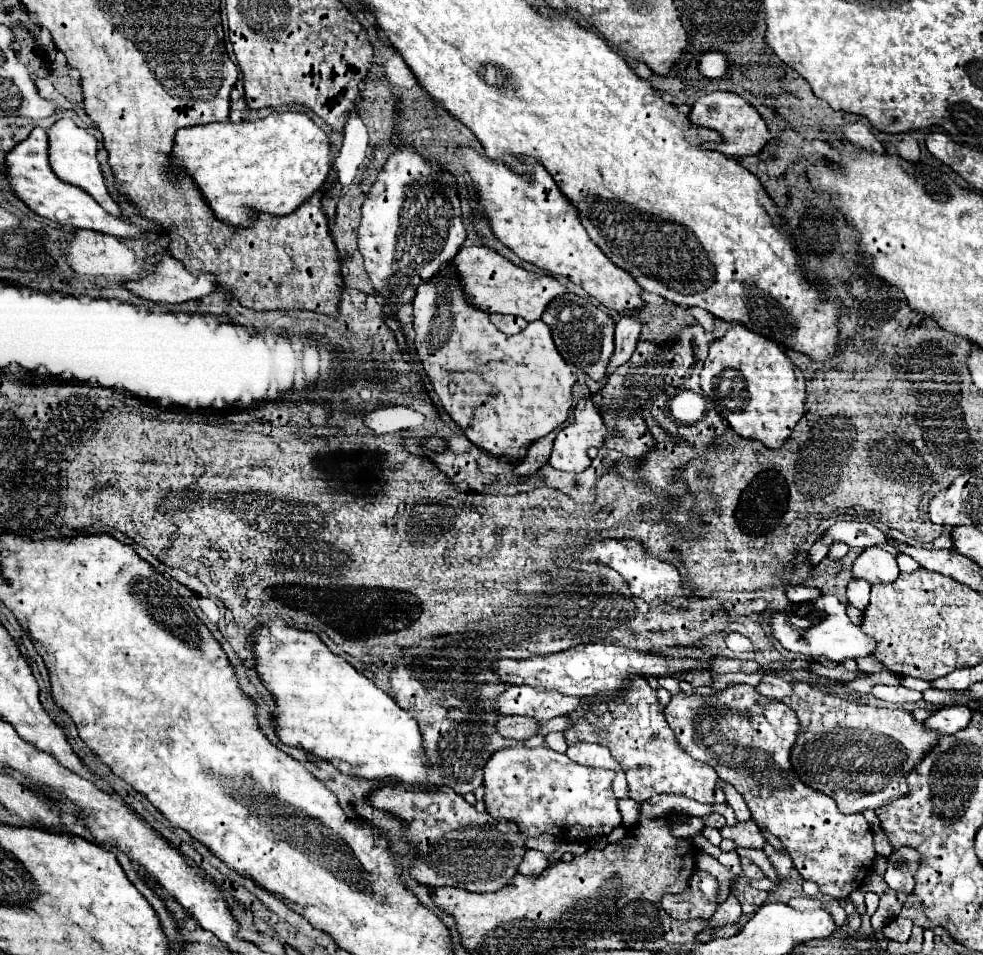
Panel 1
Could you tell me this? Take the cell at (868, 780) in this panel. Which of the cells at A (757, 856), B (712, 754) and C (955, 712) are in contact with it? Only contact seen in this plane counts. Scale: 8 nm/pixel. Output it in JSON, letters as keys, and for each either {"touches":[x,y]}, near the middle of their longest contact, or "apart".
{"A":"apart","B":{"touches":[797,773]},"C":{"touches":[929,729]}}

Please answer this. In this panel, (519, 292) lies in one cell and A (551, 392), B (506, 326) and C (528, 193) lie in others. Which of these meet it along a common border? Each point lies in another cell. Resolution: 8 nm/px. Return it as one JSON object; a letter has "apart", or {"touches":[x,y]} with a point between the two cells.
{"A":{"touches":[465,294]},"B":{"touches":[510,314]},"C":{"touches":[557,277]}}

